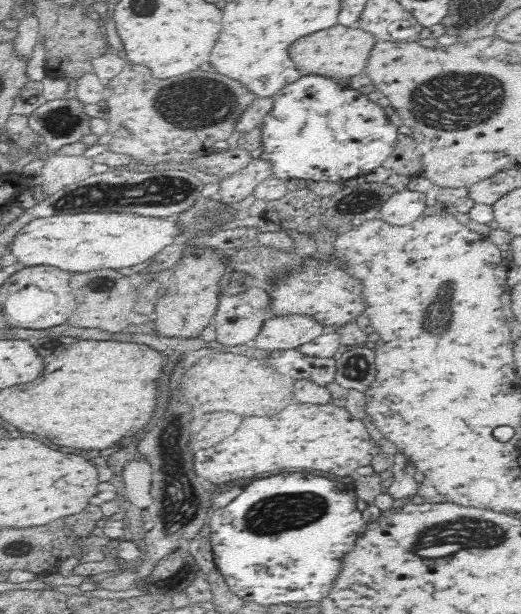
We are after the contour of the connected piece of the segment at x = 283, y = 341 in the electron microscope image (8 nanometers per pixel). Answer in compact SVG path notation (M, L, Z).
M307 316L269 317L252 345L267 351L298 350L301 345L324 333L323 325Z

